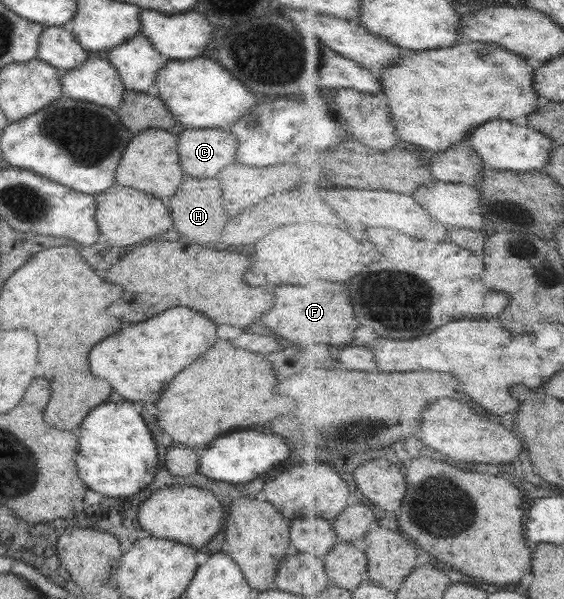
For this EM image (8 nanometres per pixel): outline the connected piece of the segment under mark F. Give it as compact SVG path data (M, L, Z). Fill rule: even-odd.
M319 281L303 287L281 285L275 291L275 305L261 317L261 321L271 327L283 339L299 343L331 343L349 345L355 339L359 321L355 319L355 309L349 299L349 289L341 283Z

